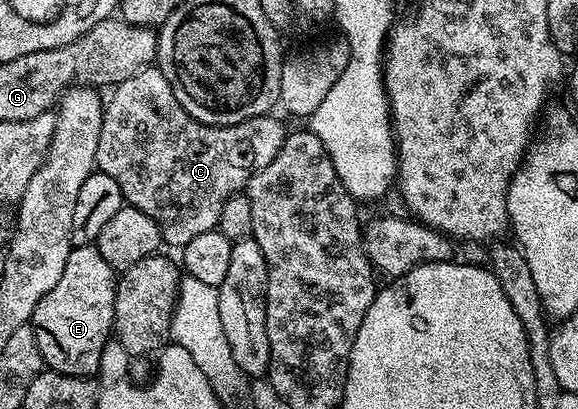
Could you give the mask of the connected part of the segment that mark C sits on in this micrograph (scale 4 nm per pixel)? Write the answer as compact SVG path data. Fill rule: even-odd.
M157 68L139 70L137 76L129 76L129 80L120 82L118 86L110 91L110 94L111 99L109 97L106 99L103 112L101 140L97 140L95 164L98 173L105 176L113 176L113 180L117 180L117 188L121 188L124 203L137 208L141 212L145 212L145 216L152 218L159 229L160 239L166 245L168 242L169 245L175 246L175 248L181 248L185 244L189 244L189 240L193 240L193 236L201 236L201 232L209 232L216 229L219 225L221 210L225 207L226 202L240 192L246 191L247 181L258 170L265 168L265 164L269 164L273 160L273 156L277 156L277 152L281 152L285 129L283 130L282 124L275 119L275 116L254 118L236 126L206 126L205 124L201 124L197 120L193 120L193 116L189 116L189 112L185 112L185 108L181 108L181 104L177 104L177 96L173 96L173 88L169 84L169 80L165 80L165 76Z

